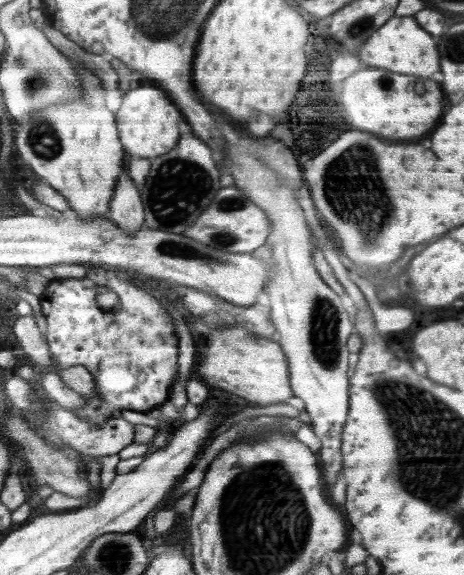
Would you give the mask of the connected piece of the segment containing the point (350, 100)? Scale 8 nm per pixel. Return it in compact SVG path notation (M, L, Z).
M371 67L357 70L343 81L341 105L353 129L371 131L389 139L417 139L437 125L443 113L443 93L435 81Z

